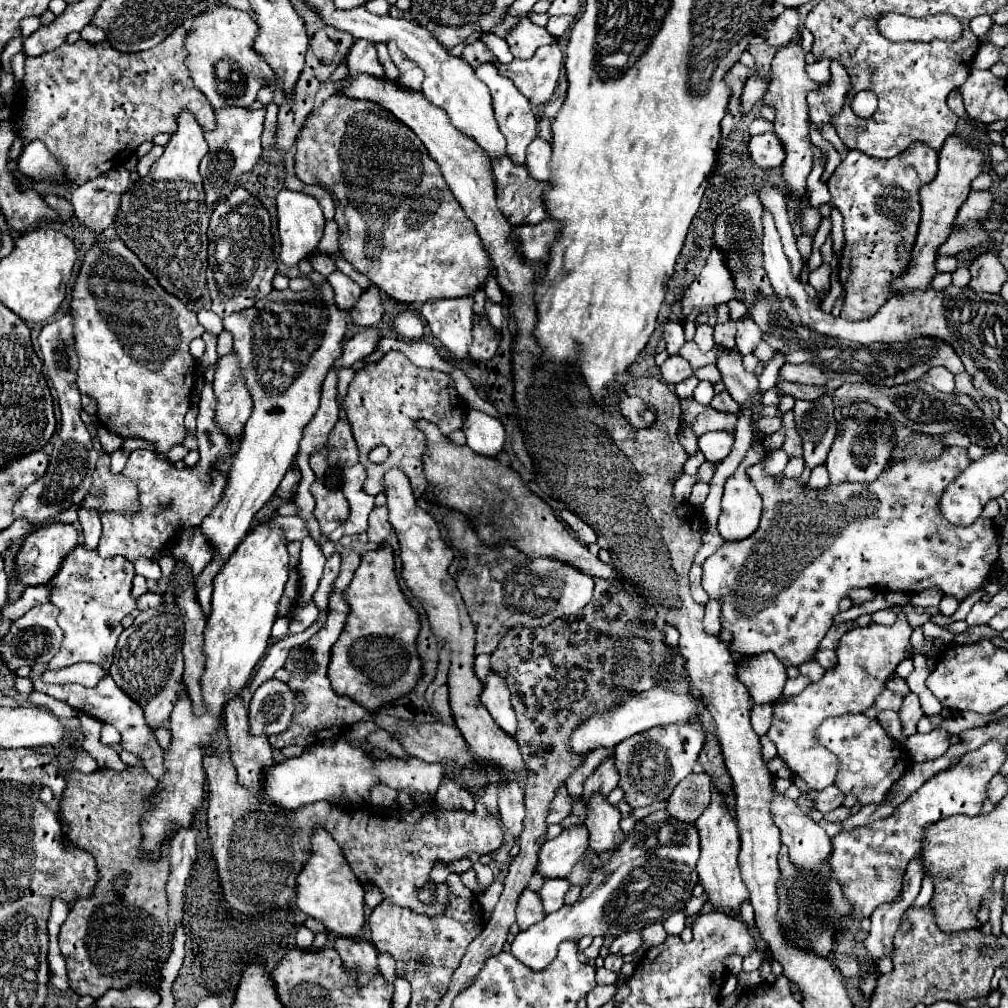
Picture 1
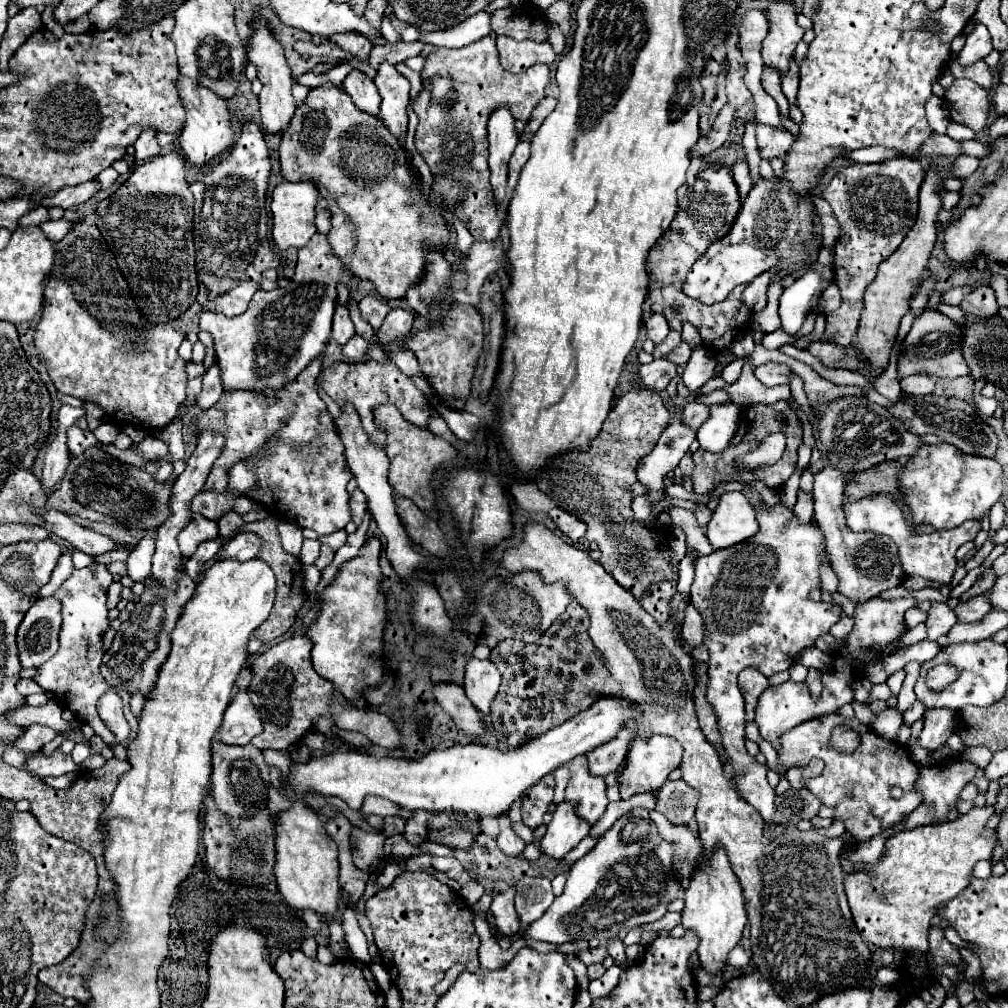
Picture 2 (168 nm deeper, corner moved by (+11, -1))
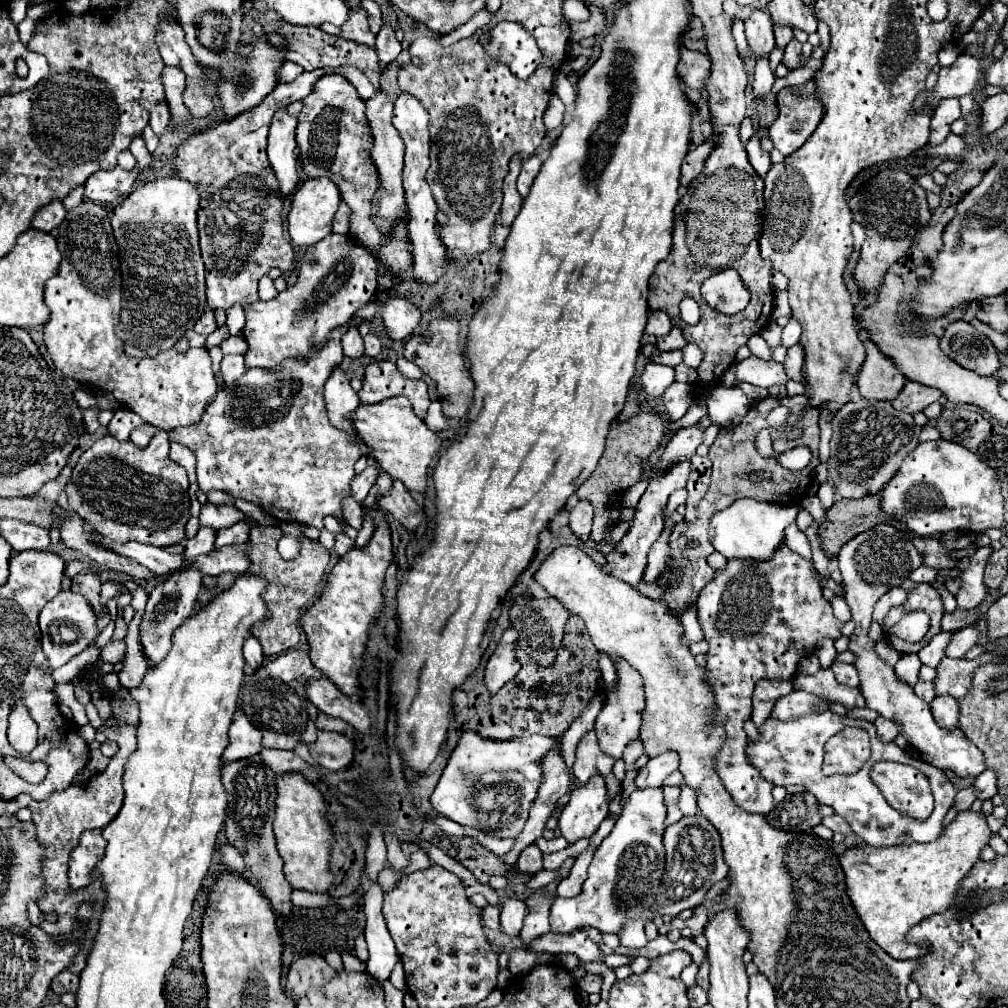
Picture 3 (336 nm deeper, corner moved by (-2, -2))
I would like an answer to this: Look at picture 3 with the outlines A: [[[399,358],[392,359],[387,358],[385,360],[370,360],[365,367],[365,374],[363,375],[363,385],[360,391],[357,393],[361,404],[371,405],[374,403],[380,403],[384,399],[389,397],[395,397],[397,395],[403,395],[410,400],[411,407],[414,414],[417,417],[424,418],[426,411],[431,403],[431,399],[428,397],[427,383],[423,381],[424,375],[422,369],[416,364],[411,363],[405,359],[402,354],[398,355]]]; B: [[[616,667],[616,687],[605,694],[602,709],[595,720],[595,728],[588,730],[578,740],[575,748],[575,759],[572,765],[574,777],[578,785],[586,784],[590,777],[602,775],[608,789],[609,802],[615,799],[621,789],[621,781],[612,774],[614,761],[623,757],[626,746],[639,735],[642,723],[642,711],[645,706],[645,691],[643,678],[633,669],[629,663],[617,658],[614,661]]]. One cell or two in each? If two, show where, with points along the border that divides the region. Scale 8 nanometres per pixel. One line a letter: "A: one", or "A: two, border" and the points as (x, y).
A: two, border (394, 359), (395, 365), (404, 375), (411, 378), (420, 378)
B: two, border (594, 729), (598, 746), (615, 759)

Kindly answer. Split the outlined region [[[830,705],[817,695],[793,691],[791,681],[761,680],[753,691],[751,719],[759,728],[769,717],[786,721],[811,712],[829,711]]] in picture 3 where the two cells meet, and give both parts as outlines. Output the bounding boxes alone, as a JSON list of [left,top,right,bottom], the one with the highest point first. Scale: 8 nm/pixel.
[[751,680,793,727],[771,691,831,721]]

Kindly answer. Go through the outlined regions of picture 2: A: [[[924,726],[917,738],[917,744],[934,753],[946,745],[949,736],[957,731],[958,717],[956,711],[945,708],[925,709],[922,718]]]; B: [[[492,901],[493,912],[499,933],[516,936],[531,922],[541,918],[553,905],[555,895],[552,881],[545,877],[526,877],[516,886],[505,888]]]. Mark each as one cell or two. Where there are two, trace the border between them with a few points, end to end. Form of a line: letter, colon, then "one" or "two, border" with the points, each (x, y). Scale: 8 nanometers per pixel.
A: one
B: two, border (516, 886), (514, 907), (522, 928)

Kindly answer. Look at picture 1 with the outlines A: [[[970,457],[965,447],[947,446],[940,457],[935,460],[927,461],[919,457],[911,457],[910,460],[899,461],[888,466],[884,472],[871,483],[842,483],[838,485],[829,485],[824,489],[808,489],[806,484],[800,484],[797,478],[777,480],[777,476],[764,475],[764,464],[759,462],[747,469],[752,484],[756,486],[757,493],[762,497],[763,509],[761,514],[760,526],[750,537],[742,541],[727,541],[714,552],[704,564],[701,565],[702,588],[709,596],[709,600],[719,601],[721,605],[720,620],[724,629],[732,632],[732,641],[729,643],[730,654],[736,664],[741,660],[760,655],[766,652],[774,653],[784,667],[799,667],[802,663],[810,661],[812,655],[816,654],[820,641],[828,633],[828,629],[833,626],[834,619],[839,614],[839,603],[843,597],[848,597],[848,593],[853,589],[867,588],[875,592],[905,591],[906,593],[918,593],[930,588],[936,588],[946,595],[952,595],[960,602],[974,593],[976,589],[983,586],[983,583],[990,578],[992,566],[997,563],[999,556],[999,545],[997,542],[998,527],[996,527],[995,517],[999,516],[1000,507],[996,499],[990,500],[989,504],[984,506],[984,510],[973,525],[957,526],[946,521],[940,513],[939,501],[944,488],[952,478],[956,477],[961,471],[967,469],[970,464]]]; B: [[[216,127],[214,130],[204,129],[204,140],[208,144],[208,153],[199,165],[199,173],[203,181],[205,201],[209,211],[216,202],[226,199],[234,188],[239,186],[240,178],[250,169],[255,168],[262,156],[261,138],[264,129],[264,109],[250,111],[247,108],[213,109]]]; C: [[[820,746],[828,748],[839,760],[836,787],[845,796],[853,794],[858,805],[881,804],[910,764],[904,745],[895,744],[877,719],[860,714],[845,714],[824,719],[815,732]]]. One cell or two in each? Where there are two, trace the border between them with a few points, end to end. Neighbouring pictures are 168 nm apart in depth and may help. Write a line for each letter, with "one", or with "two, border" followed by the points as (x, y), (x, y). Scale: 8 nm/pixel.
A: one
B: one
C: one

